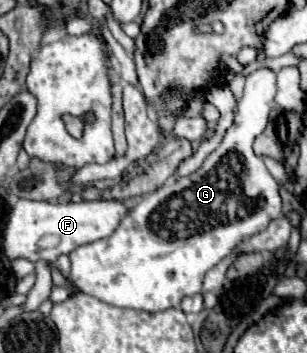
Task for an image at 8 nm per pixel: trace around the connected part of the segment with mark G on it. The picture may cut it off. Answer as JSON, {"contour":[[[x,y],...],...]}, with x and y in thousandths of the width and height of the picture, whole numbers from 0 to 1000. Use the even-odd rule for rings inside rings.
{"contour":[[[853,193],[814,210],[801,221],[795,266],[775,289],[762,351],[743,363],[723,408],[671,448],[645,487],[599,504],[560,499],[528,533],[456,555],[352,674],[228,714],[228,793],[248,805],[248,816],[384,873],[476,884],[580,873],[599,839],[645,833],[658,822],[664,776],[684,759],[736,731],[795,674],[866,652],[879,623],[919,612],[912,527],[866,482],[853,448],[840,448],[821,425],[827,391],[853,380],[873,351],[873,323],[893,300],[893,266],[899,210],[886,198]]]}

